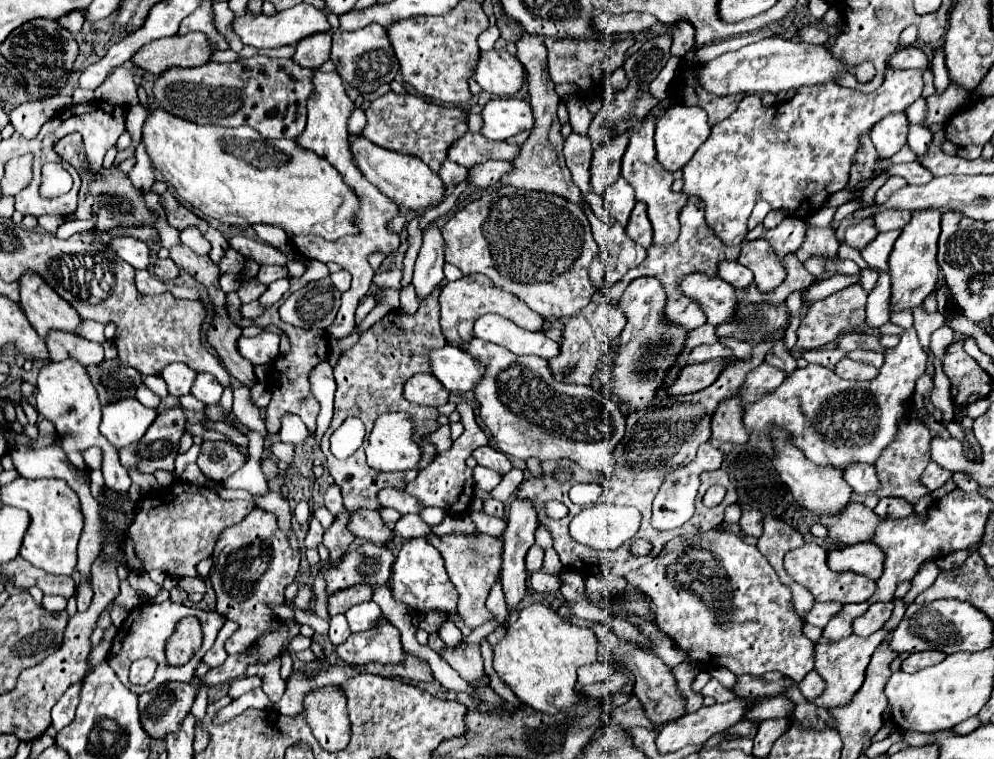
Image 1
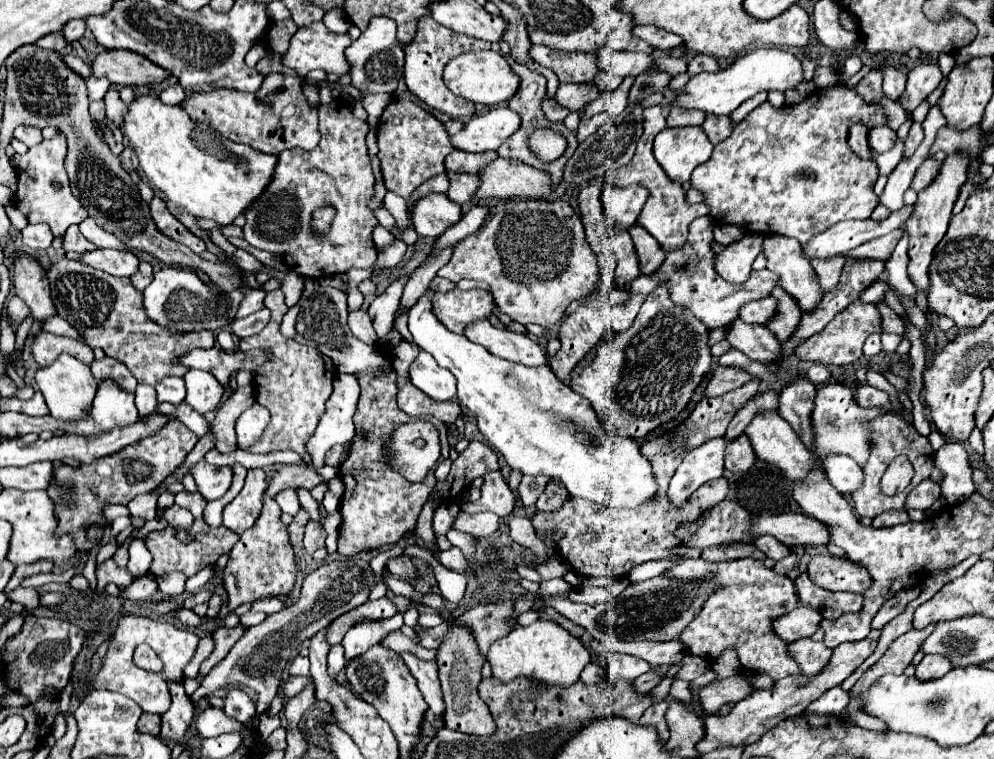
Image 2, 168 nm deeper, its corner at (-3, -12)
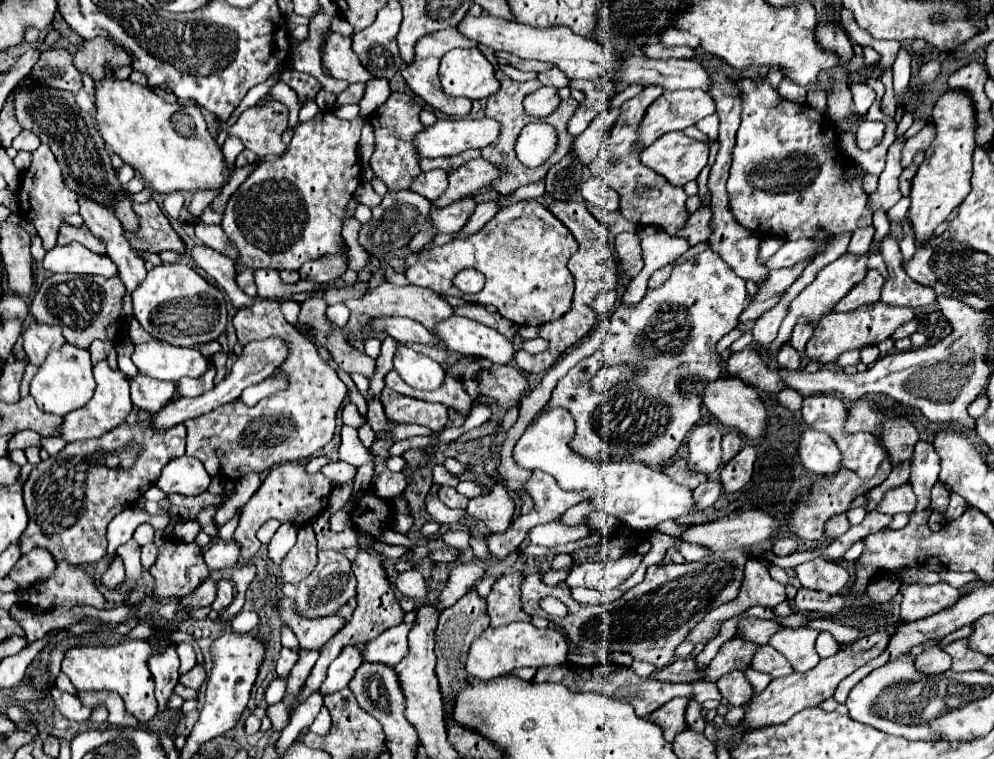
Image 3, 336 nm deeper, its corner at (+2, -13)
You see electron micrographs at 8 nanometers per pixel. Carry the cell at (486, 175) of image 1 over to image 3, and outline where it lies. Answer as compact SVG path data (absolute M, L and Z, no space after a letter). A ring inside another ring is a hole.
M431 170L431 172L421 172L419 178L409 186L411 192L423 194L427 200L437 200L441 192L447 188L447 172L445 170Z

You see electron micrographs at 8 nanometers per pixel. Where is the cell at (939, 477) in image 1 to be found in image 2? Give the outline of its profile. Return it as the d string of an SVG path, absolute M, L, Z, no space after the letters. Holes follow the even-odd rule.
M924 479L918 487L914 487L906 499L906 509L930 509L934 501L940 497L940 485L932 479Z

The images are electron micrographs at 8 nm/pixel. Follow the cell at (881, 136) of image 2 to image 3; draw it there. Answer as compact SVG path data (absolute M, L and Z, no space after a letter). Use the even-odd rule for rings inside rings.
M861 120L859 128L857 128L857 146L861 150L871 150L873 146L877 146L883 138L883 130L885 124L883 122L869 122L869 120Z

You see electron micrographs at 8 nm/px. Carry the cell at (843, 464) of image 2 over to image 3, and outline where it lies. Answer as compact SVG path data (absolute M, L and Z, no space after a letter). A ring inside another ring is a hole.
M809 426L799 432L799 458L801 464L817 476L827 476L841 468L841 452L835 440Z

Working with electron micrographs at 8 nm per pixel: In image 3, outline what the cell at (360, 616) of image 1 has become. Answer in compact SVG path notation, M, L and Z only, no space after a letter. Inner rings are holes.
M347 646L347 648L329 664L327 678L323 680L323 684L321 684L321 688L319 688L321 696L335 694L335 692L347 688L349 682L351 682L351 678L355 676L355 670L359 668L359 664L361 664L359 648Z

